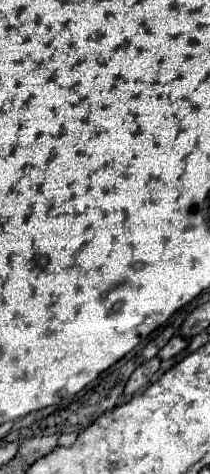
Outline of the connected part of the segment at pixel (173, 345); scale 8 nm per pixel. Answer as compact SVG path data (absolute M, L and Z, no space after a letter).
M174 335L162 349L160 349L160 353L158 353L158 357L160 357L160 361L168 361L168 359L172 359L172 357L176 357L180 351L184 351L186 349L186 341L182 339L182 337L178 337L178 335Z

